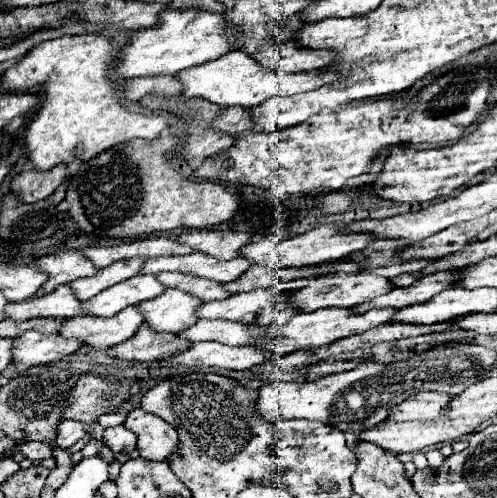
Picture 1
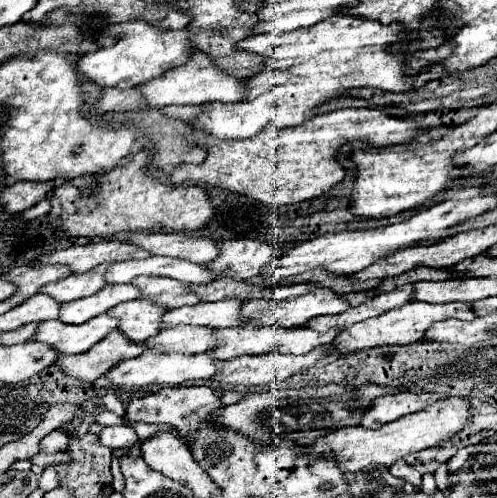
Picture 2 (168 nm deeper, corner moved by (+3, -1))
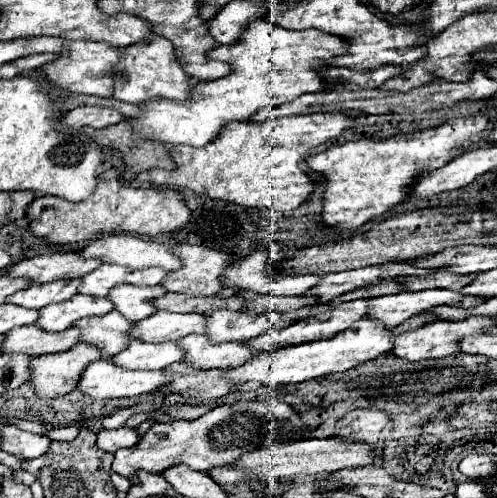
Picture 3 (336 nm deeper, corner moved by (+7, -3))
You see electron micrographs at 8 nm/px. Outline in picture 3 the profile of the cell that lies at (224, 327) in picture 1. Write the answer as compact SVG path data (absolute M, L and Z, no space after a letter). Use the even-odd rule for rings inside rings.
M134 339L128 349L112 357L112 363L124 369L164 369L176 361L184 361L184 349L176 341L146 343Z

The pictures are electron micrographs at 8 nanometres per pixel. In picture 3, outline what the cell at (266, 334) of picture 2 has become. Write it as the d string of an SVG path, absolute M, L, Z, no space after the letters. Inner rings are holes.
M196 333L182 337L178 343L184 345L186 351L184 361L196 369L214 369L214 367L230 369L244 365L246 361L250 361L252 355L256 355L256 351L252 351L242 341L214 345L206 335L196 335Z

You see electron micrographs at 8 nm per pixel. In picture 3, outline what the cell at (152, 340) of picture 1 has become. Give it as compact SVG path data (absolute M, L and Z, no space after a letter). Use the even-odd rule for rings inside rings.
M80 343L76 349L64 353L38 355L36 361L32 361L30 383L36 389L38 397L60 397L74 391L84 369L98 359L108 361L112 357L90 343Z

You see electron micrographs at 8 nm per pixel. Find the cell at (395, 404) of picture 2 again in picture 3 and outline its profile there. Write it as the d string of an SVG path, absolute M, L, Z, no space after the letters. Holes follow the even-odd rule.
M354 409L348 411L342 419L338 419L334 435L338 437L350 437L356 441L368 441L370 445L378 443L378 435L382 427L390 421L390 415L382 409Z

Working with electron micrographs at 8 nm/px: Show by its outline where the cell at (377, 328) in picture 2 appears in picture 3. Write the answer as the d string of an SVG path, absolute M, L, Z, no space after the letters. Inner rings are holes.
M418 313L408 317L406 321L402 321L398 327L388 329L384 327L382 321L372 319L372 317L364 317L356 323L352 323L344 333L338 333L336 337L330 337L328 341L310 341L310 343L300 343L300 345L290 345L290 347L282 347L276 353L260 353L260 357L252 357L252 361L248 361L248 365L240 365L230 369L228 377L236 383L242 385L246 381L260 381L266 383L270 387L274 385L284 385L284 383L300 383L300 381L308 381L308 379L320 379L320 377L330 377L334 373L342 373L348 371L364 361L370 361L382 353L392 351L392 339L400 333L424 327L432 321L436 321L438 317L434 313Z

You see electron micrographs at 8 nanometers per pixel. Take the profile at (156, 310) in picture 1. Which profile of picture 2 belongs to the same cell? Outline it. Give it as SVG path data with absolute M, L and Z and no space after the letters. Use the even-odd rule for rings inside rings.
M134 299L112 307L108 313L118 319L118 331L122 331L130 341L140 343L156 335L164 311L164 307L152 301Z

